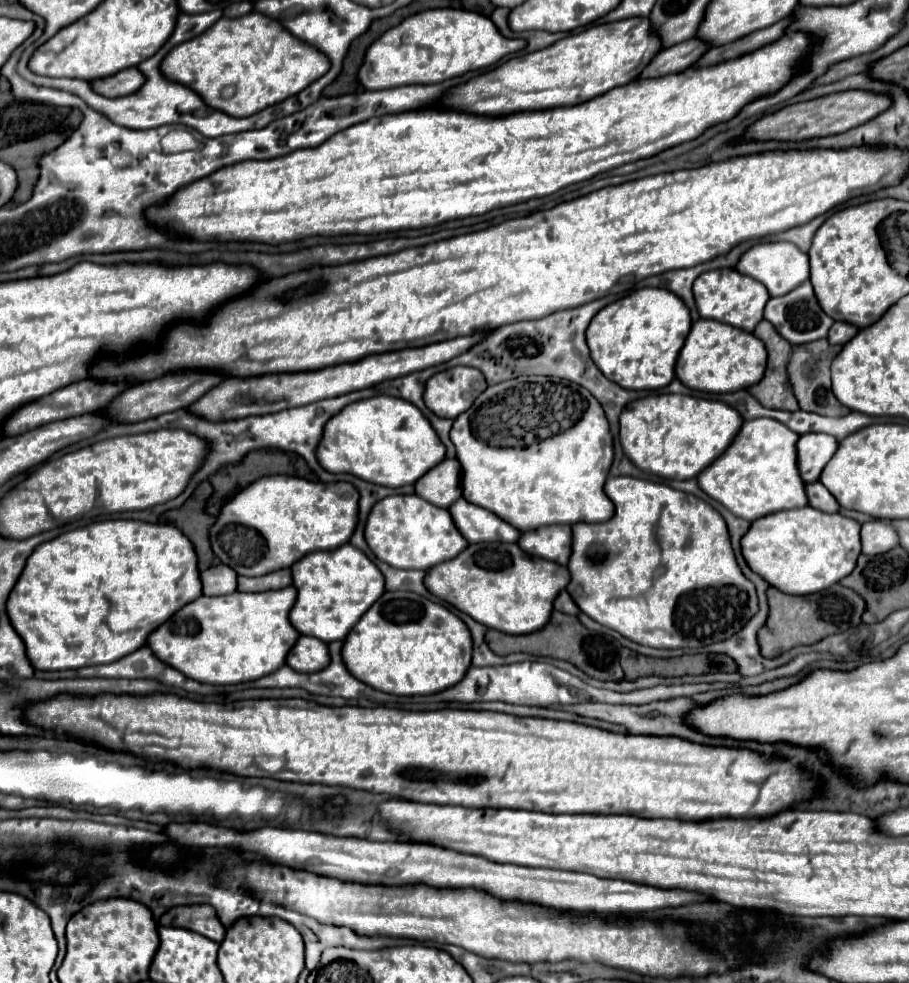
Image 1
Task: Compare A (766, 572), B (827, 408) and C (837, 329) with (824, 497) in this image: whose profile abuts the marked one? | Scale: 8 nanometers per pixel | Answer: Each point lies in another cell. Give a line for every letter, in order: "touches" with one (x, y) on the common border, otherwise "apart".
A: touches (821, 509)
B: apart
C: apart

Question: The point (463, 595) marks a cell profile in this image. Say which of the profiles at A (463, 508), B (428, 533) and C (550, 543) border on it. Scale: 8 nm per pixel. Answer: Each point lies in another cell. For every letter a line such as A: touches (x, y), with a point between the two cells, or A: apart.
A: touches (493, 541)
B: touches (448, 560)
C: touches (539, 557)

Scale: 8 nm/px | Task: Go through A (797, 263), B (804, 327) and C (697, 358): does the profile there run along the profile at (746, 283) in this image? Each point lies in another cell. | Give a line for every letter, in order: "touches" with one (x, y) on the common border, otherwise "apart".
A: touches (755, 279)
B: touches (764, 307)
C: touches (726, 323)

